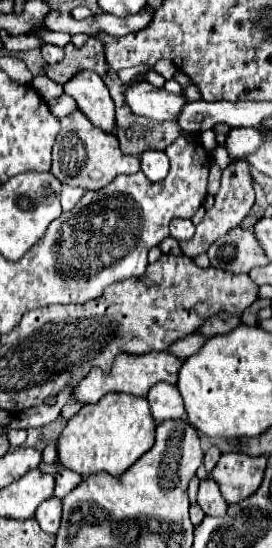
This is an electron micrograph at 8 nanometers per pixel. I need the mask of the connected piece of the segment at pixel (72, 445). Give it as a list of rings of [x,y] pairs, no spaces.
[[[103,396],[99,404],[85,404],[63,428],[57,440],[57,458],[63,468],[81,476],[107,472],[121,476],[133,466],[155,442],[155,420],[147,408],[145,398],[137,396]]]

